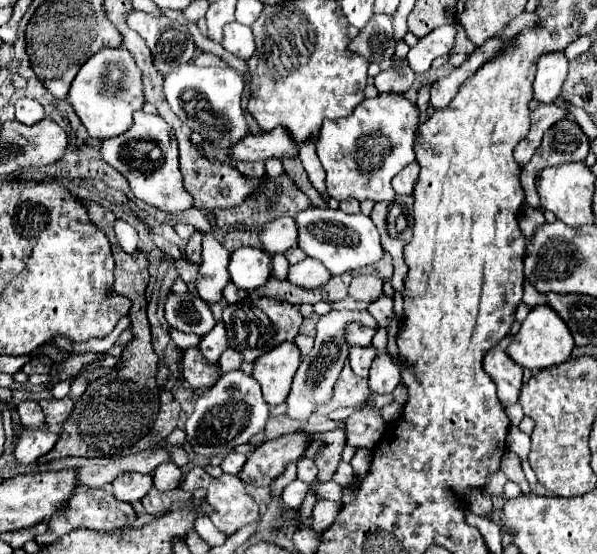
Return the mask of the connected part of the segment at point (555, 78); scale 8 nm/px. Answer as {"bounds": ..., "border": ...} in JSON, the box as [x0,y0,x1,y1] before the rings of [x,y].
{"bounds":[533,52,569,104],"border":[[[547,52],[537,62],[537,76],[533,80],[533,98],[541,104],[551,104],[559,98],[561,86],[567,78],[569,60],[563,52]]]}

